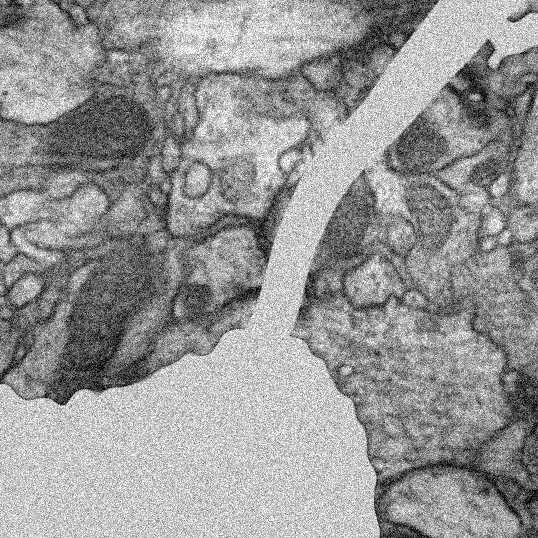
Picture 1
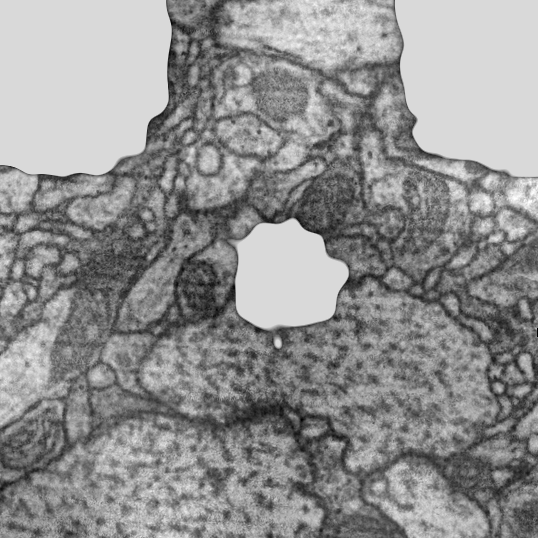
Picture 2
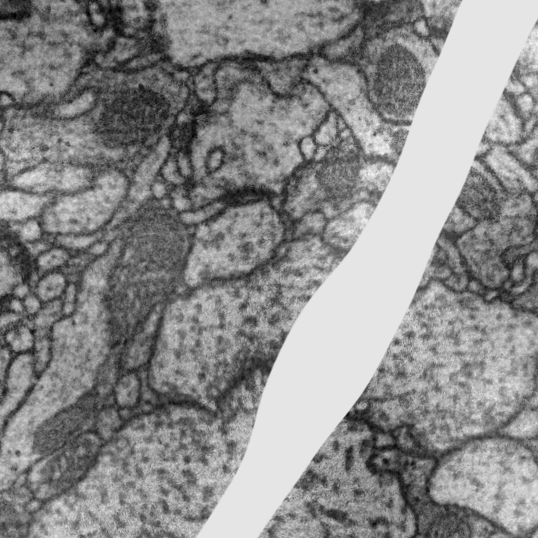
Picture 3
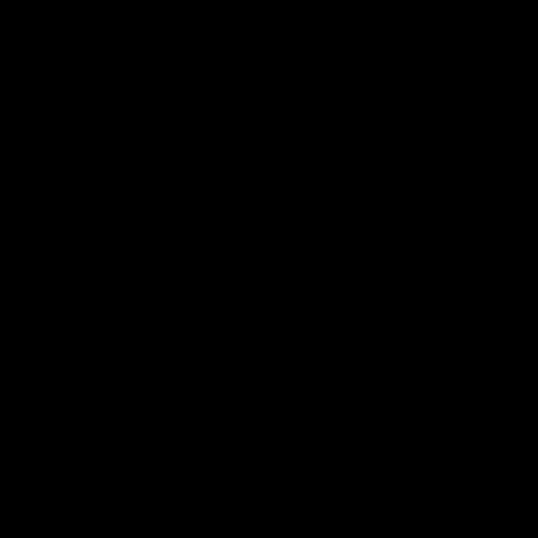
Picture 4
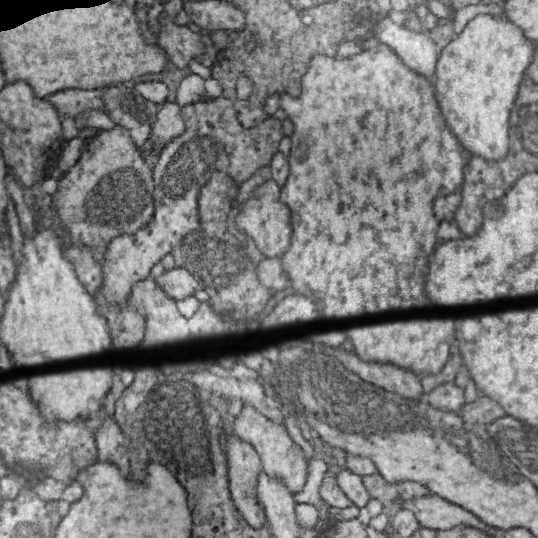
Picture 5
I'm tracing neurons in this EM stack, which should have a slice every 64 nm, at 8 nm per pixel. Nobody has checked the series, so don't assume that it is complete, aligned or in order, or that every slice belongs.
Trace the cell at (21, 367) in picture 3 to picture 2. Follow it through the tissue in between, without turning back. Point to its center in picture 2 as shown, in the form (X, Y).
(11, 304)

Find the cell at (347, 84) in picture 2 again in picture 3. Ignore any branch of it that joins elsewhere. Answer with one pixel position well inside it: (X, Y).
(351, 45)

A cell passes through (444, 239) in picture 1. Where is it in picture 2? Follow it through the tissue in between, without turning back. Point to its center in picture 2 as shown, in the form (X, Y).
(437, 223)

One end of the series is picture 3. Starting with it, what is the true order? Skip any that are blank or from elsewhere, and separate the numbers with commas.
3, 5, 1, 2

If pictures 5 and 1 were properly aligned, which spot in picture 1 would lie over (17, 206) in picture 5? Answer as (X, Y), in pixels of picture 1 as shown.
(387, 9)

